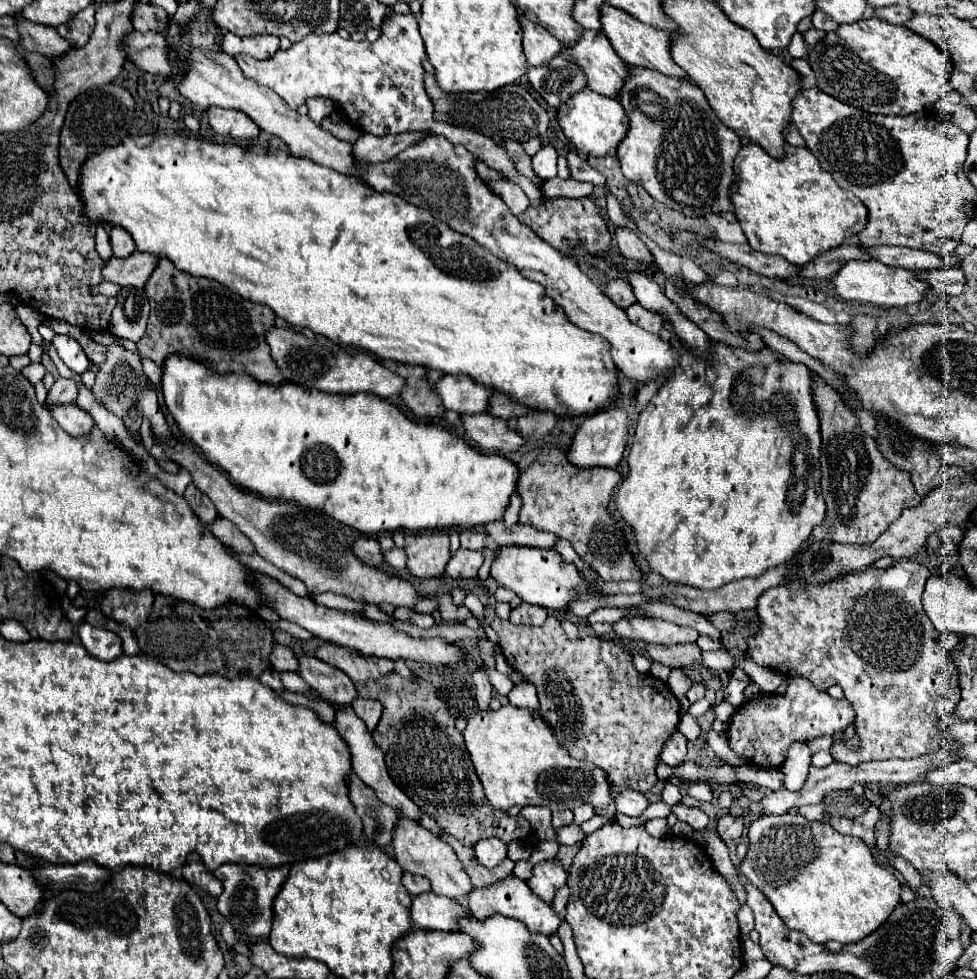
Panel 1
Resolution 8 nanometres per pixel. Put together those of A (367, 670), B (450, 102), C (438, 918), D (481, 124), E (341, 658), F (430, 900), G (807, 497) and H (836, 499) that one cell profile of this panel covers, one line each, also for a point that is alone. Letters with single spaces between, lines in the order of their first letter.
A E
B D
C F
G
H

